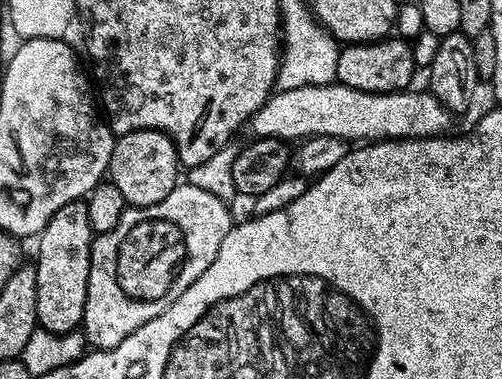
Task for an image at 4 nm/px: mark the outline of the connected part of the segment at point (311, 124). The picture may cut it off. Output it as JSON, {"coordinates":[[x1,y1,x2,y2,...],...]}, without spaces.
{"coordinates":[[336,81,317,85,316,87,298,87,289,91,279,91,272,94,263,107,249,120,252,136,261,139,281,139,284,141,302,141,310,139,312,135,324,135,325,137,337,137,344,141,382,141,385,139,430,139,442,136,451,127,453,115,446,110,426,90,394,91,391,95,374,95,357,89,344,87]]}

